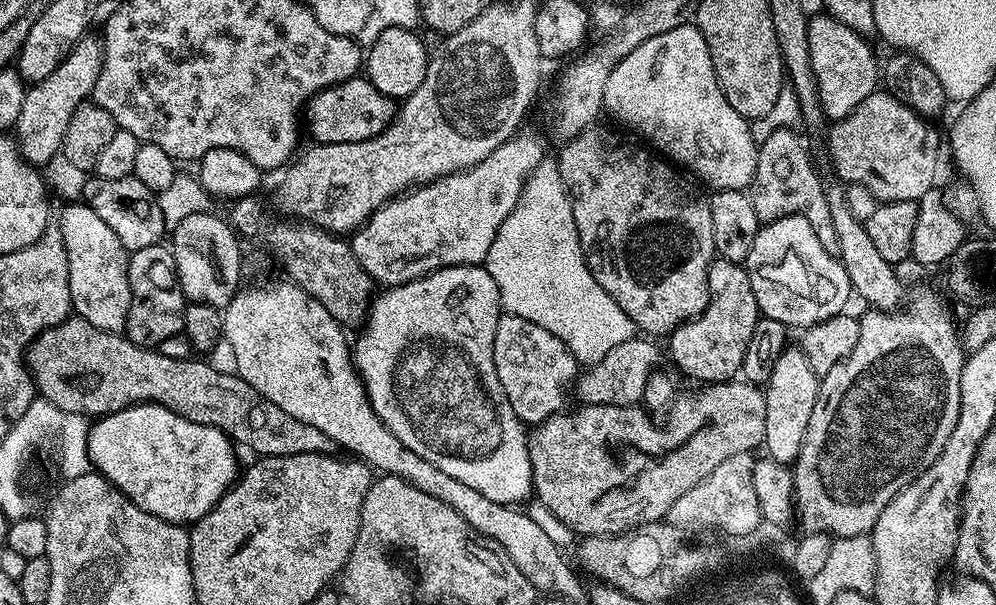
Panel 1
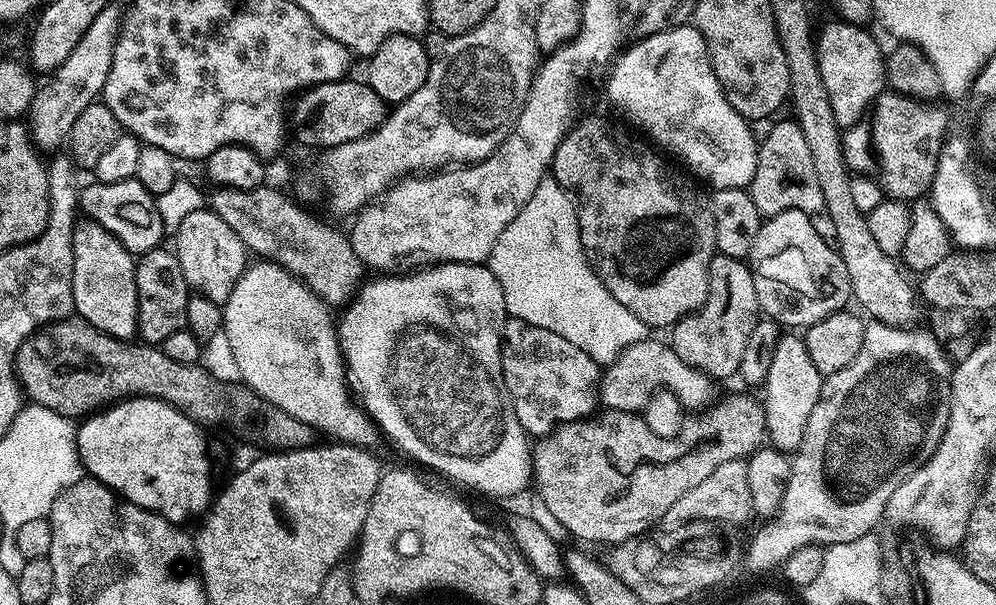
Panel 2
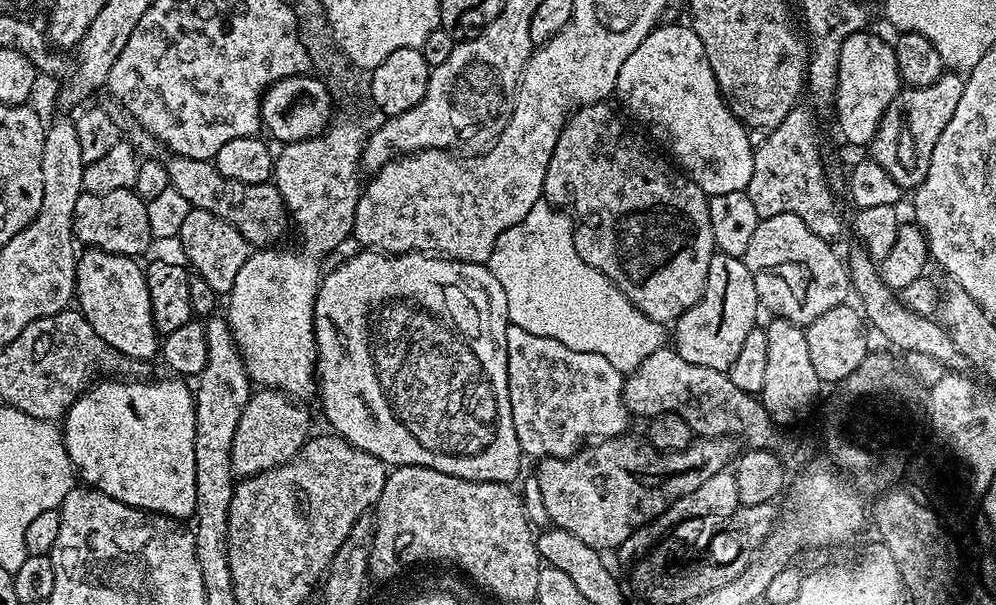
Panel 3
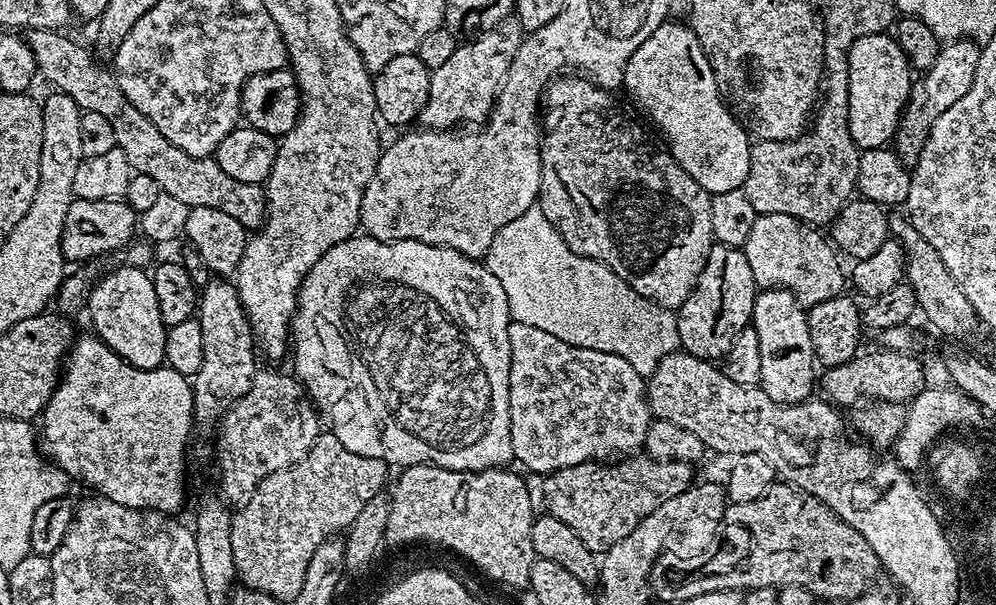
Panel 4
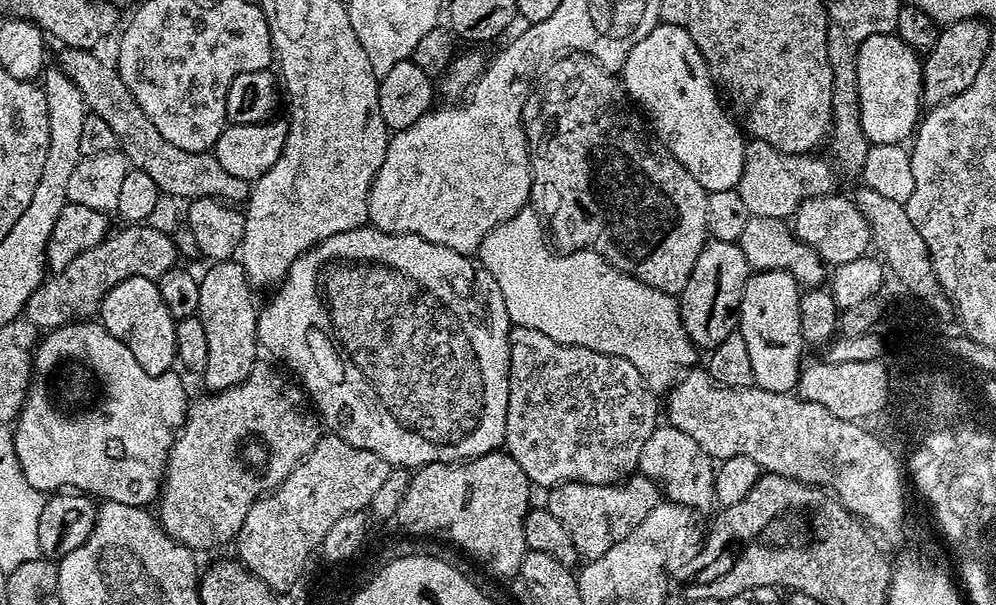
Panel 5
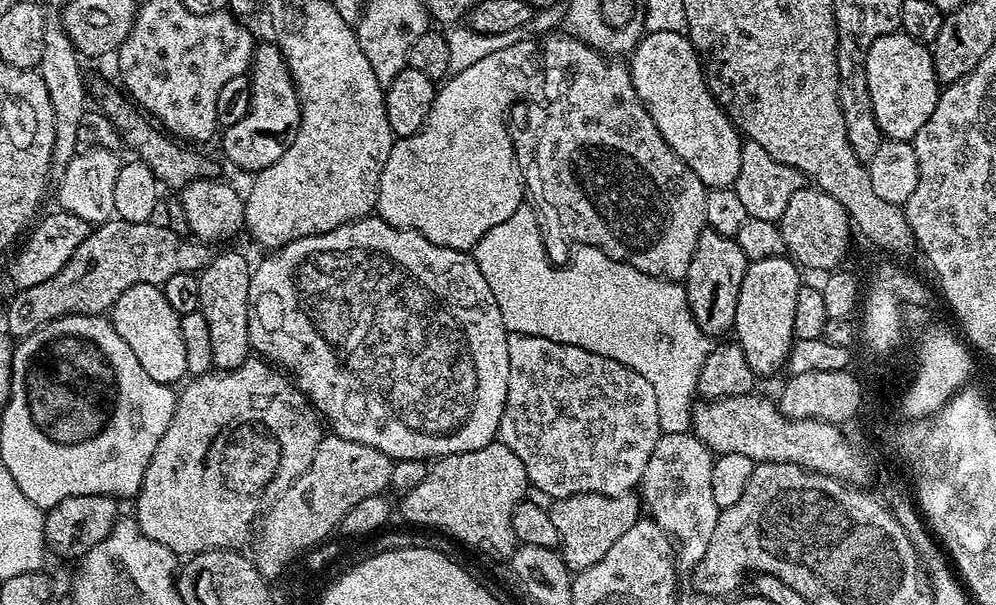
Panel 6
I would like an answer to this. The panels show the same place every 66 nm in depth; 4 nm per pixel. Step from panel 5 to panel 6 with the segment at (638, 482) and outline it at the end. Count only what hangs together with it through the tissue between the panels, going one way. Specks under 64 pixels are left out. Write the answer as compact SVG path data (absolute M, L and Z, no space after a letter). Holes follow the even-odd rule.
M574 494L561 500L553 500L552 507L548 509L548 513L550 518L554 518L554 526L558 529L558 538L560 539L558 551L565 562L568 563L568 567L573 570L579 570L579 568L587 570L594 566L594 562L598 562L604 557L606 550L610 550L610 546L614 546L614 542L618 542L618 538L622 538L622 534L626 534L626 530L630 530L630 526L634 526L636 520L641 519L642 500L636 494L627 496Z

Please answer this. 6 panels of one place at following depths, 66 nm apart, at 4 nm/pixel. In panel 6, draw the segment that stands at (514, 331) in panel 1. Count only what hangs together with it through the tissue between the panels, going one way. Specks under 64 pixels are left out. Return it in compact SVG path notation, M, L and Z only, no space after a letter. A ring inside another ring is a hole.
M511 333L508 337L508 353L510 354L510 378L506 390L506 406L502 414L502 422L498 433L499 443L510 446L522 466L526 466L529 485L537 488L537 493L551 496L553 500L561 500L574 494L602 494L603 496L627 496L633 490L641 487L643 471L650 460L650 454L654 451L658 442L660 431L660 419L658 418L658 398L654 394L654 386L642 378L632 368L622 366L617 360L606 358L602 354L594 354L590 350L582 350L578 346L570 346L562 342L554 342L550 338L531 336L530 334Z

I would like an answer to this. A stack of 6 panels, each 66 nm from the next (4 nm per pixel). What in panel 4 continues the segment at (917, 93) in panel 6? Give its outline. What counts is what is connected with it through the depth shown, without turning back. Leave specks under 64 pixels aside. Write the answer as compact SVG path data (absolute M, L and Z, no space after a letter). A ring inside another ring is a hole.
M888 32L866 34L858 38L854 46L850 46L848 125L850 138L854 138L857 148L882 148L895 137L913 79L914 70L908 64L906 54L902 54L902 46L896 41L895 35Z

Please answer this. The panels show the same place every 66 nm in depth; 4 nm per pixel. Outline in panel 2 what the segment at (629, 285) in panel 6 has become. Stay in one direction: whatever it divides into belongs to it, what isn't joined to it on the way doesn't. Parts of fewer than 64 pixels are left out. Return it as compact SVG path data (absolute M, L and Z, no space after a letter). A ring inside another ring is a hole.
M545 178L522 210L498 234L494 250L486 261L502 286L505 313L513 320L562 334L578 350L586 350L596 363L607 366L623 352L649 339L650 329L598 278L584 256L580 241L578 204L557 180Z

